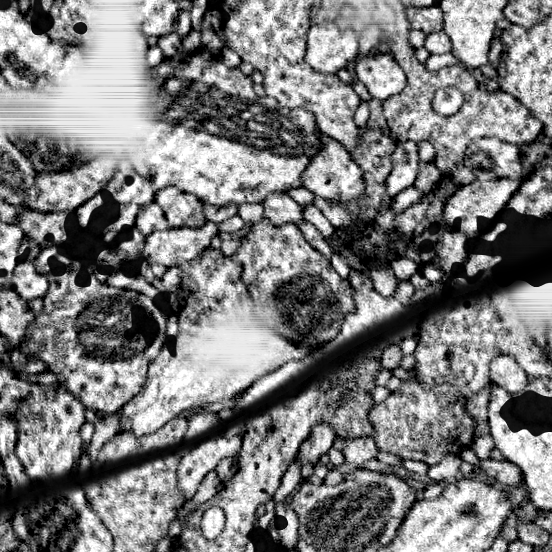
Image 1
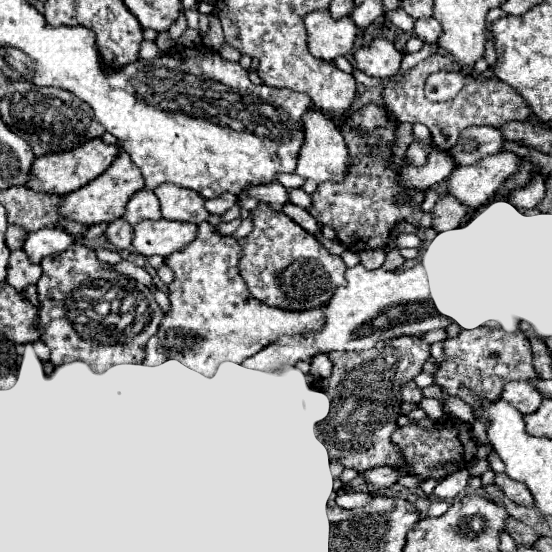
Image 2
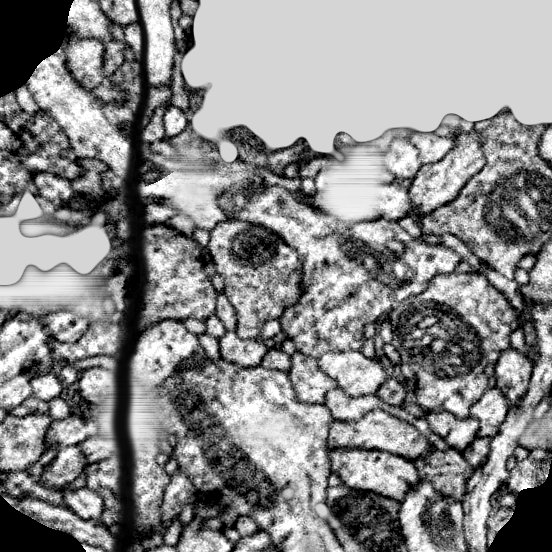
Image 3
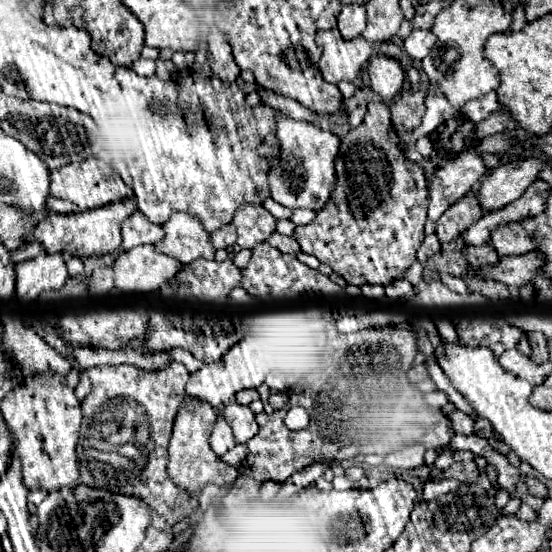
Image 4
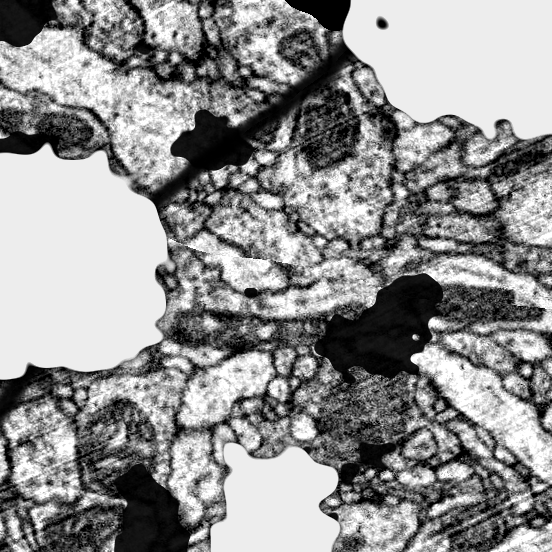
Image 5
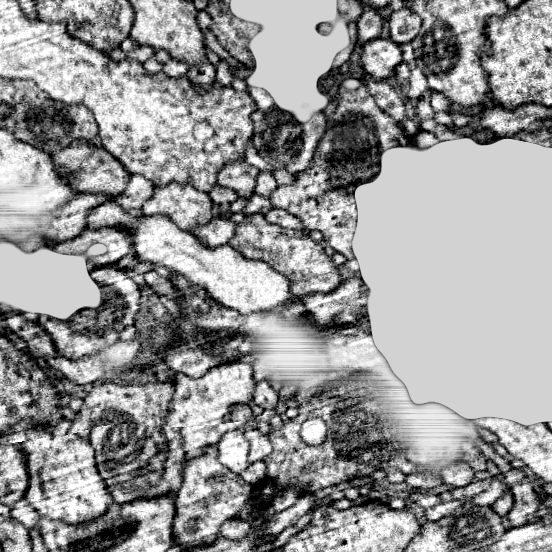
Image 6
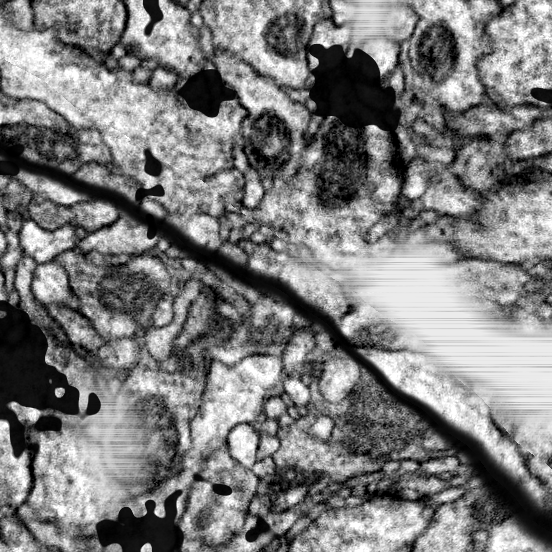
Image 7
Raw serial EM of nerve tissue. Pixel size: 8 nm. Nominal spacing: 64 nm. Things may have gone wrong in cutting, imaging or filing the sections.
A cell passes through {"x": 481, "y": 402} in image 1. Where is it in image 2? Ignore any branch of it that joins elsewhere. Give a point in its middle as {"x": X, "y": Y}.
{"x": 479, "y": 429}

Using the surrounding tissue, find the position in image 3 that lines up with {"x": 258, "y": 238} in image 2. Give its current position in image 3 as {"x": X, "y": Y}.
{"x": 269, "y": 310}

